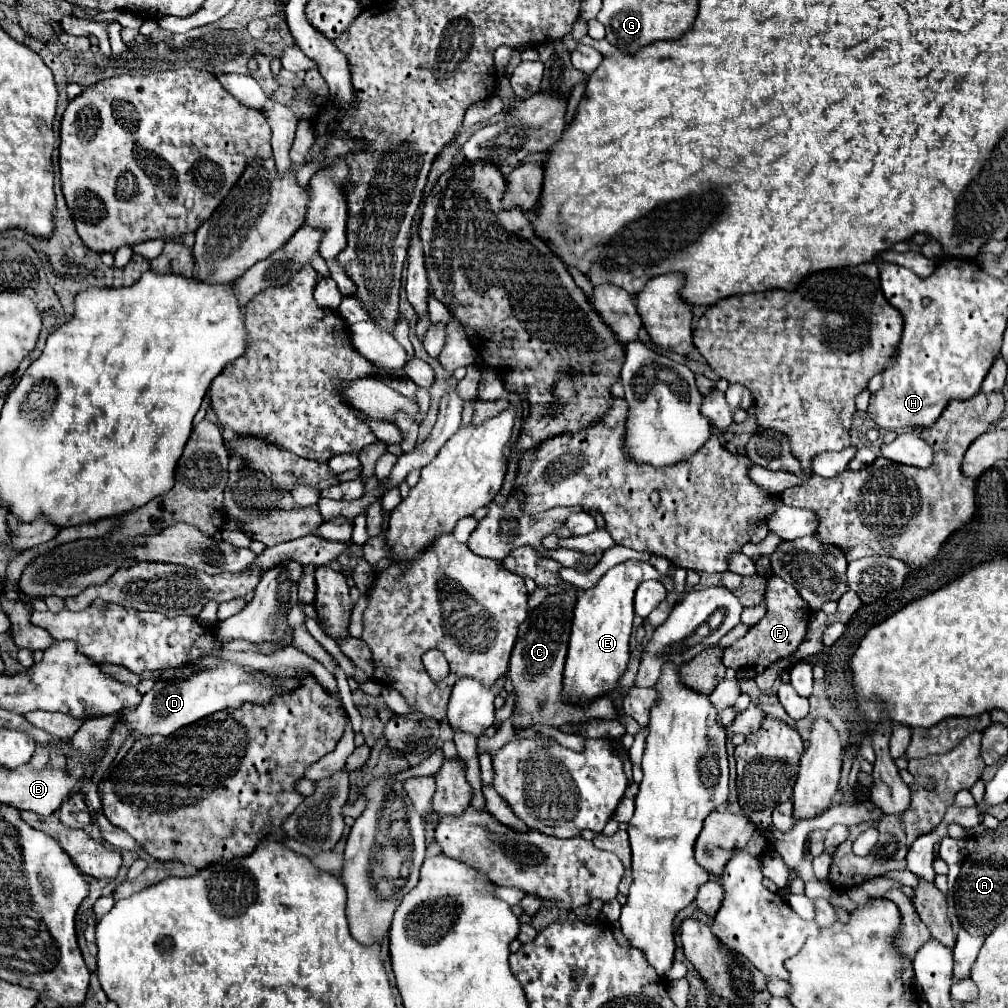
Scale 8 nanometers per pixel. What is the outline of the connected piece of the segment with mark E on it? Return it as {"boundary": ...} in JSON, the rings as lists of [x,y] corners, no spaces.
{"boundary":[[[624,561],[608,569],[592,589],[578,595],[564,669],[564,697],[568,701],[580,699],[590,703],[618,685],[618,679],[626,671],[630,659],[628,639],[634,619],[634,593],[646,579],[660,579],[658,571],[650,563]]]}

